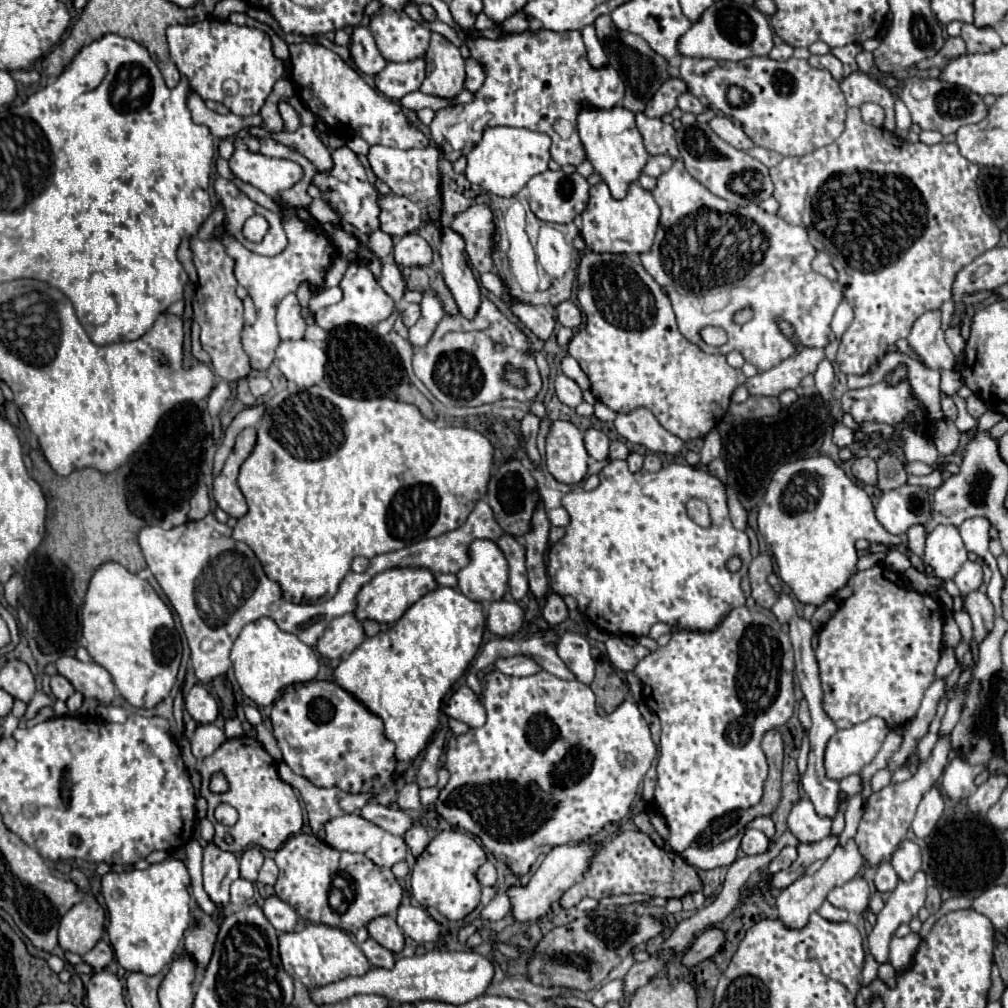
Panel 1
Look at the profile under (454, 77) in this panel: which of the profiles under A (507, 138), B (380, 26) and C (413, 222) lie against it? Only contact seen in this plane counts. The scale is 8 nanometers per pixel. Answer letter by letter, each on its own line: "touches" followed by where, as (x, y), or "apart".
A: apart
B: touches (428, 45)
C: apart

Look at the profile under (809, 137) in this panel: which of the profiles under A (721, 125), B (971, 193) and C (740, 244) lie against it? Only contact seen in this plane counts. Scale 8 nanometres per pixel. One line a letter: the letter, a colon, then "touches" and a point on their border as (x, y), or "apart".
A: touches (747, 136)
B: touches (824, 145)
C: apart

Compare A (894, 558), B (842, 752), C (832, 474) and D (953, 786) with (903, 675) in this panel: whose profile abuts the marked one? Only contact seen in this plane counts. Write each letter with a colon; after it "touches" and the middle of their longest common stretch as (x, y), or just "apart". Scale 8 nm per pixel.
A: touches (892, 569)
B: touches (868, 719)
C: touches (849, 577)
D: apart

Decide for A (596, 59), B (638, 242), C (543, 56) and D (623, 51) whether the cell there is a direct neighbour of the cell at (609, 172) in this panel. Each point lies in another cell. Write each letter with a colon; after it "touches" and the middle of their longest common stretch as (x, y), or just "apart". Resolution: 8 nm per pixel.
A: apart
B: touches (611, 192)
C: touches (596, 108)
D: touches (627, 108)

